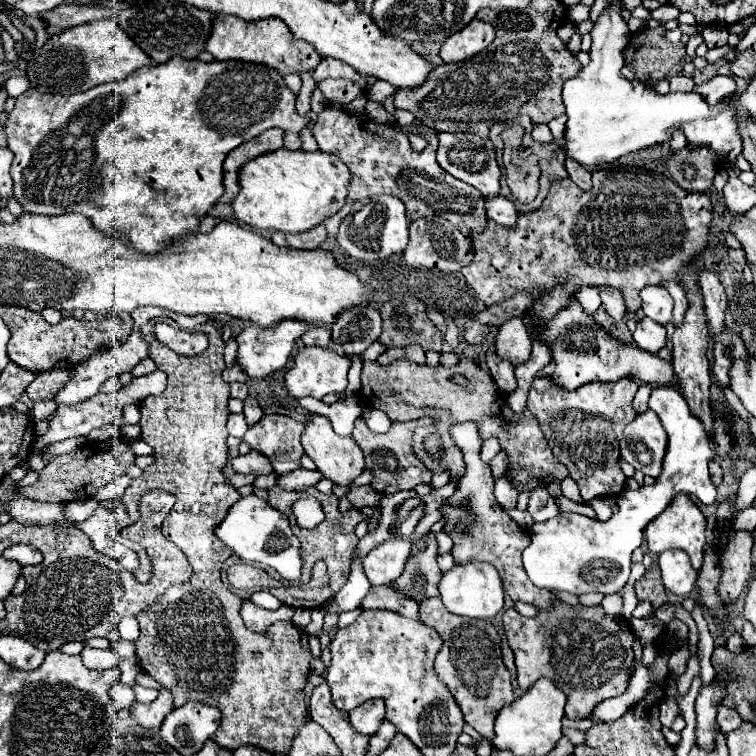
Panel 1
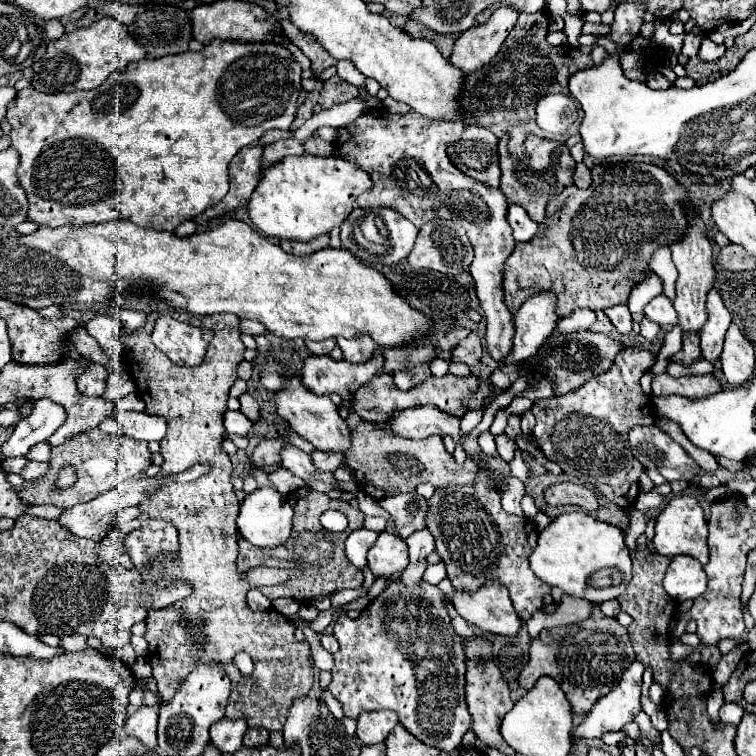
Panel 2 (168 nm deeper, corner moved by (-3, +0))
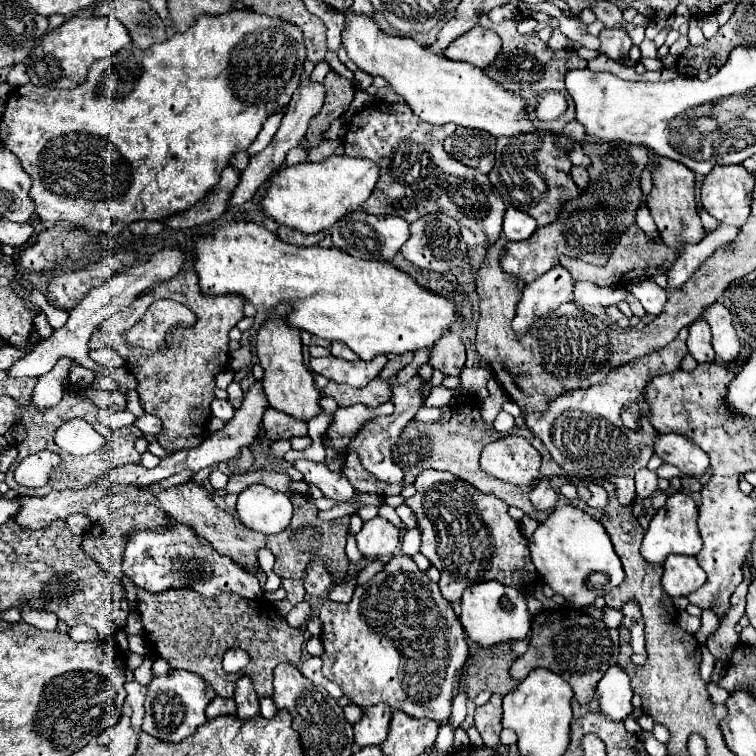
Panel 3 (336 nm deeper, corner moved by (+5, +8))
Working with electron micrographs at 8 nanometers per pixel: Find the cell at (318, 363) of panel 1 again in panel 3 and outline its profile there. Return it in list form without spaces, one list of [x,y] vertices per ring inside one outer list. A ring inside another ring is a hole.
[[[325,356],[325,358],[311,358],[309,368],[315,374],[323,374],[333,382],[343,382],[349,386],[363,388],[365,384],[369,384],[369,380],[373,380],[383,370],[385,364],[387,364],[387,356],[375,356],[369,362],[365,360],[347,362],[335,356]]]

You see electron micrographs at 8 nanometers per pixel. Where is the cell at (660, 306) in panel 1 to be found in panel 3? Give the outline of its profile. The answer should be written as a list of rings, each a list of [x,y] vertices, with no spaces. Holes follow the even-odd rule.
[[[651,278],[649,280],[633,280],[627,288],[643,304],[647,314],[653,314],[653,316],[661,314],[665,302],[667,302],[667,294]]]

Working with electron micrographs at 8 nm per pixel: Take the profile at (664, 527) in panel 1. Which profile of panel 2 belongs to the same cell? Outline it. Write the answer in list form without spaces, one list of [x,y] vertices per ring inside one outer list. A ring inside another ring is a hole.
[[[679,494],[679,496],[675,496],[675,498],[671,498],[667,502],[667,506],[663,508],[663,512],[657,518],[655,536],[653,536],[653,548],[655,548],[657,554],[667,556],[667,558],[675,558],[679,554],[685,554],[685,556],[697,558],[701,564],[709,562],[707,526],[705,526],[703,508],[699,506],[697,498],[693,498],[689,494]]]

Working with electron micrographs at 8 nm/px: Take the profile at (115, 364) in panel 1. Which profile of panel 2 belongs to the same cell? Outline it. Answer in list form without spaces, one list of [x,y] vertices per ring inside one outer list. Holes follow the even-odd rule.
[[[49,398],[43,400],[29,400],[31,402],[31,416],[21,420],[9,440],[1,446],[3,458],[25,456],[33,444],[45,442],[63,422],[65,410]]]

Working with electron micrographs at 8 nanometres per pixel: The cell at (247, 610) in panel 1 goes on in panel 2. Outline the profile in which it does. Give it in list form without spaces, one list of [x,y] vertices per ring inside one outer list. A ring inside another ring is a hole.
[[[253,588],[253,590],[247,592],[247,604],[253,610],[269,610],[271,608],[271,600],[265,598],[257,588]]]

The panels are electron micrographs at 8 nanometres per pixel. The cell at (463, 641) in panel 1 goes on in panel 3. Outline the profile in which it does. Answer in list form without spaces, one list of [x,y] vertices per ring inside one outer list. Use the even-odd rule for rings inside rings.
[[[493,694],[487,704],[475,710],[475,728],[479,730],[485,746],[497,748],[501,734],[501,696]]]

